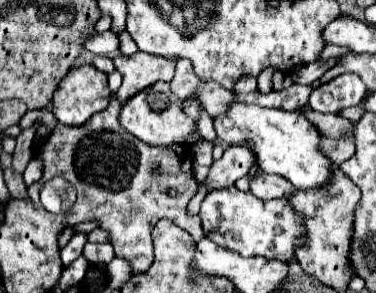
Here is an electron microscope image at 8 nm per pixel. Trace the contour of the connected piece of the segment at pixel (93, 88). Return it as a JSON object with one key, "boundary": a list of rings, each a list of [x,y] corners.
{"boundary":[[[84,64],[72,68],[54,94],[54,116],[60,124],[82,126],[90,116],[102,112],[112,100],[104,72]]]}

